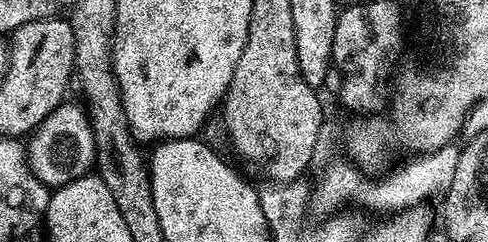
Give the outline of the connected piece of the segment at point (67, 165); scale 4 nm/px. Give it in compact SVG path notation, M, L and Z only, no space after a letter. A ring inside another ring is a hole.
M58 106L29 135L30 146L28 142L24 150L26 161L30 171L47 188L57 188L77 178L87 177L95 165L93 129L87 111L79 106Z

